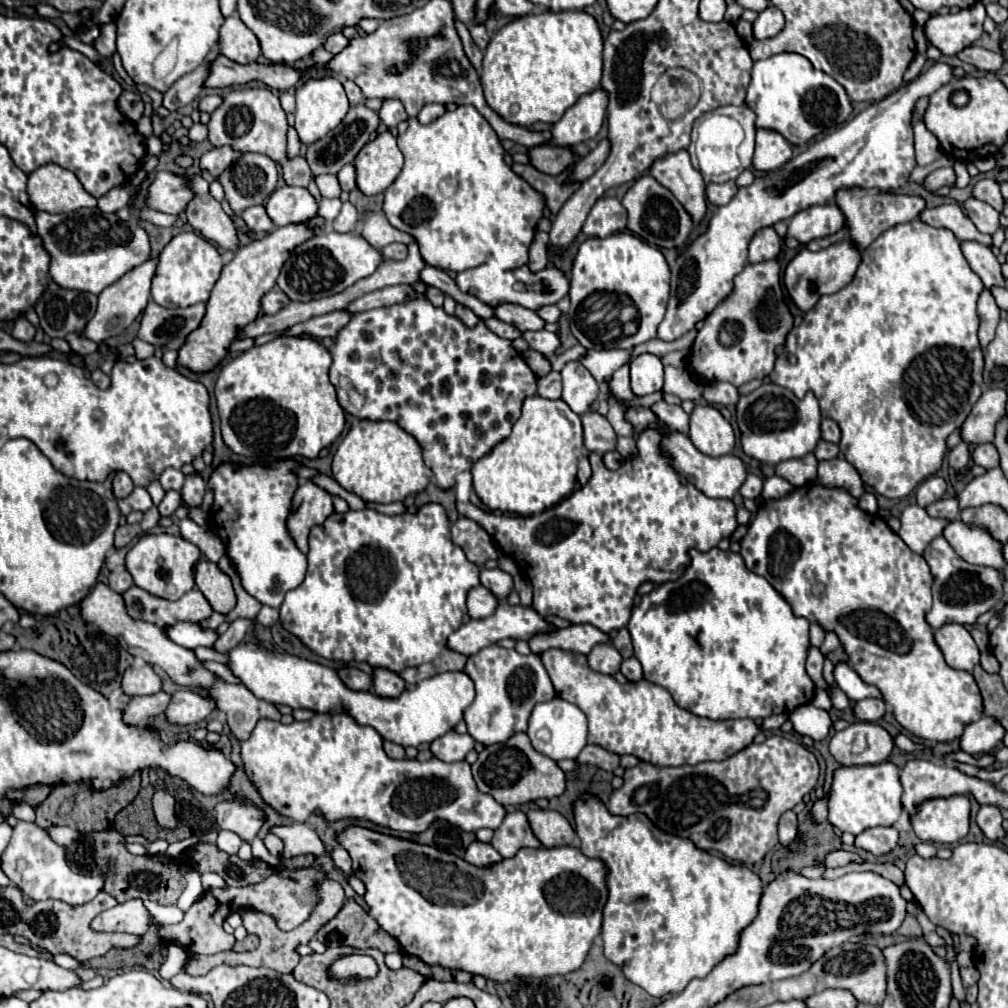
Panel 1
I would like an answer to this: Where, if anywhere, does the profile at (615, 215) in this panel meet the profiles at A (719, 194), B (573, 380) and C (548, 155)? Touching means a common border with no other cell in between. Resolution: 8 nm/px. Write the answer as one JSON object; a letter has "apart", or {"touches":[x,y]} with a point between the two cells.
{"A":"apart","B":"apart","C":"apart"}

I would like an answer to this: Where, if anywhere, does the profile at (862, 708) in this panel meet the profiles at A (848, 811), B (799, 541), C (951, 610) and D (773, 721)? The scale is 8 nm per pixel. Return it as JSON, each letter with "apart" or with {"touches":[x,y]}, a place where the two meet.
{"A":"apart","B":{"touches":[885,701]},"C":"apart","D":"apart"}

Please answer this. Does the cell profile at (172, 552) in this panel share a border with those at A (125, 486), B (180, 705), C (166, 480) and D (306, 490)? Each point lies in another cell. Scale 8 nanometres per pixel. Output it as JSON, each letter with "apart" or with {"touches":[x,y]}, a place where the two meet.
{"A":"apart","B":"apart","C":"apart","D":"apart"}

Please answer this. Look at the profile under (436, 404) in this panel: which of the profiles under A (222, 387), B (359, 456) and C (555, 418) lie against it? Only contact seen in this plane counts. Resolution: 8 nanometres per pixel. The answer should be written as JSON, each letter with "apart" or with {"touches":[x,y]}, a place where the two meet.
{"A":{"touches":[332,385]},"B":{"touches":[409,435]},"C":{"touches":[510,431]}}

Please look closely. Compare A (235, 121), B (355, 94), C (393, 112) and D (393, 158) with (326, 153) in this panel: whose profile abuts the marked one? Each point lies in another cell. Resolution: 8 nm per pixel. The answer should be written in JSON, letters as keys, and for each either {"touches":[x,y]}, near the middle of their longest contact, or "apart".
{"A":{"touches":[308,166]},"B":{"touches":[356,103]},"C":{"touches":[379,119]},"D":{"touches":[359,151]}}

